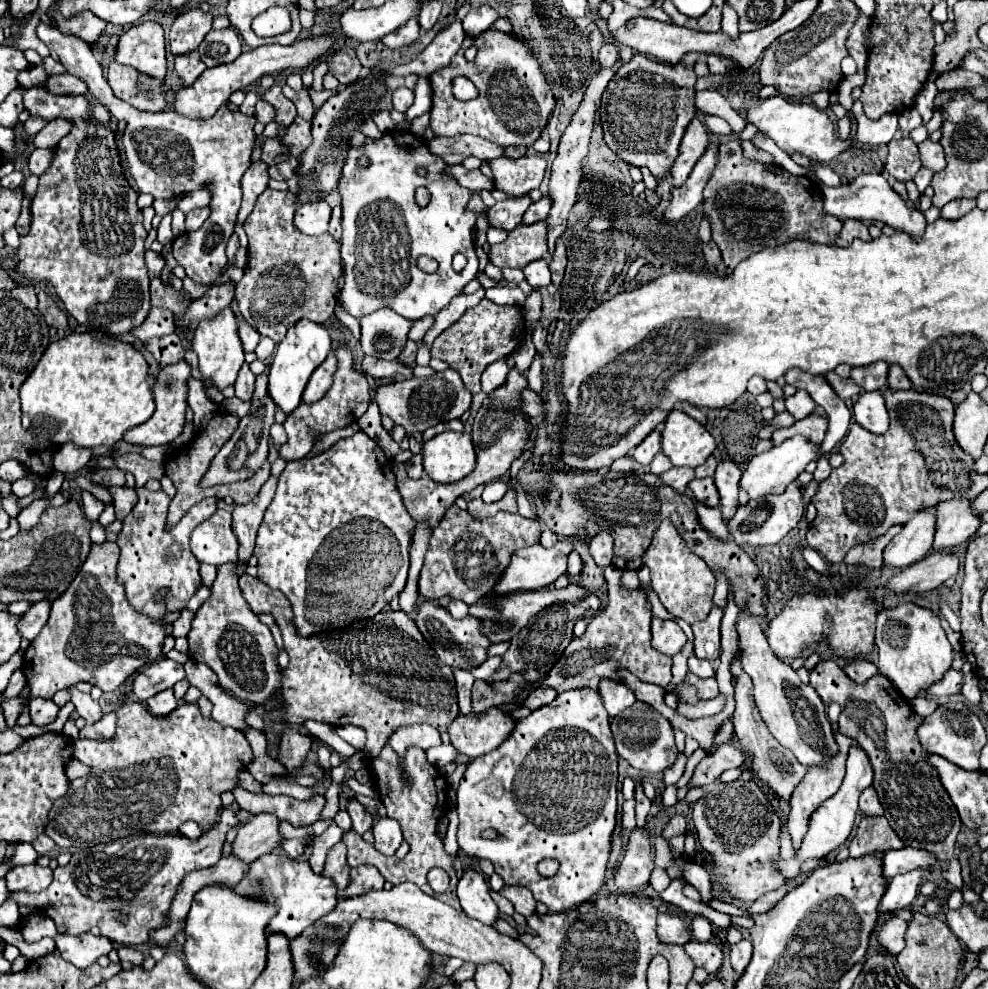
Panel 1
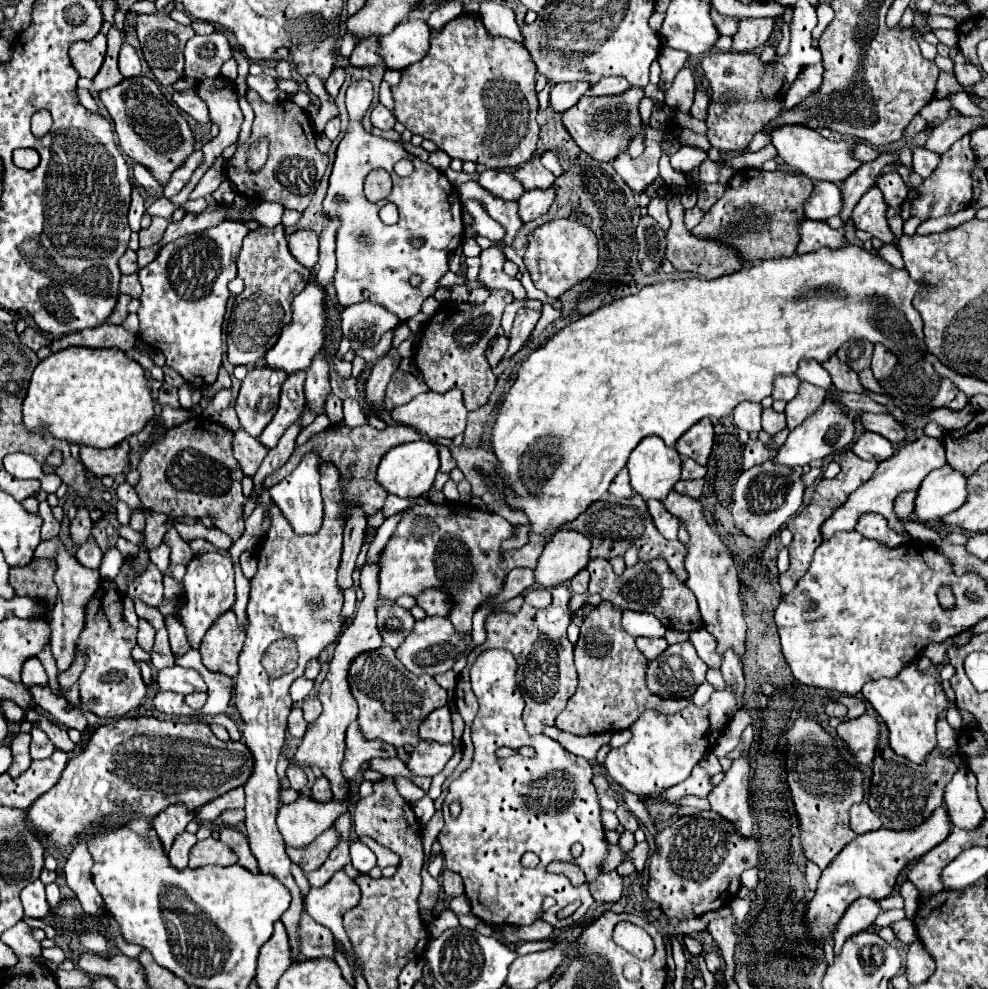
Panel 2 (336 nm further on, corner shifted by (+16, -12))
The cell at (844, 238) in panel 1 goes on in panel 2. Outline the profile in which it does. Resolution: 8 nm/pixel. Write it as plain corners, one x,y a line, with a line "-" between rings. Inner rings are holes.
806,219
800,227
800,245
798,245
796,253
802,255
802,253
816,251
820,247
834,247
836,249
836,247
844,247
844,245
846,245
844,233
832,229
824,221

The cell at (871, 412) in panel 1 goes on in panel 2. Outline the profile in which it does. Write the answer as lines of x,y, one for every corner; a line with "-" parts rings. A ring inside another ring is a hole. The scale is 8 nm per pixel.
868,431
858,437
858,441
852,445
852,451
866,461
884,461
894,453
892,443
888,439

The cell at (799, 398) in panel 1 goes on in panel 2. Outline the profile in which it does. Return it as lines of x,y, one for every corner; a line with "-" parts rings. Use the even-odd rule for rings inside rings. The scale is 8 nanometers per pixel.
764,409
762,411
762,429
770,435
782,431
786,427
786,417
784,413
776,413
774,409

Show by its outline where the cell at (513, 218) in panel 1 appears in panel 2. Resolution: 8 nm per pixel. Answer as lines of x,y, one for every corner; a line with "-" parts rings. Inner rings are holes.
534,189
534,191
526,191
520,199
518,199
518,215
522,219
522,223
534,221
540,215
544,215
544,211
548,211
548,207
552,205
554,199
554,191
550,189

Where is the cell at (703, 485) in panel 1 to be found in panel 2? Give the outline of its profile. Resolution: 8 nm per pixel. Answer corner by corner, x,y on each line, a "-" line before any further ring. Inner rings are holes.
648,499
648,509
650,509
650,515
652,515
658,531
666,539
678,539
678,529
682,527
682,521
678,517
674,517
672,513
668,513
664,509
664,505
656,499

